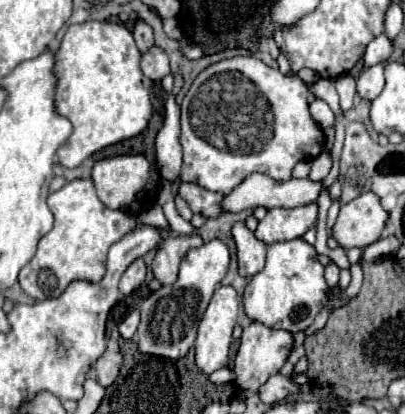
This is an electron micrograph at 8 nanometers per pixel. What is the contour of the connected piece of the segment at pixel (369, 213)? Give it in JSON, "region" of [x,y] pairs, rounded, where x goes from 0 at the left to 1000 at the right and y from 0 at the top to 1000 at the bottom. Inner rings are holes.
{"region":[[[901,466],[857,495],[842,495],[837,524],[817,553],[817,568],[837,582],[837,597],[901,601],[921,592],[951,548],[956,510],[941,500],[926,466]]]}

